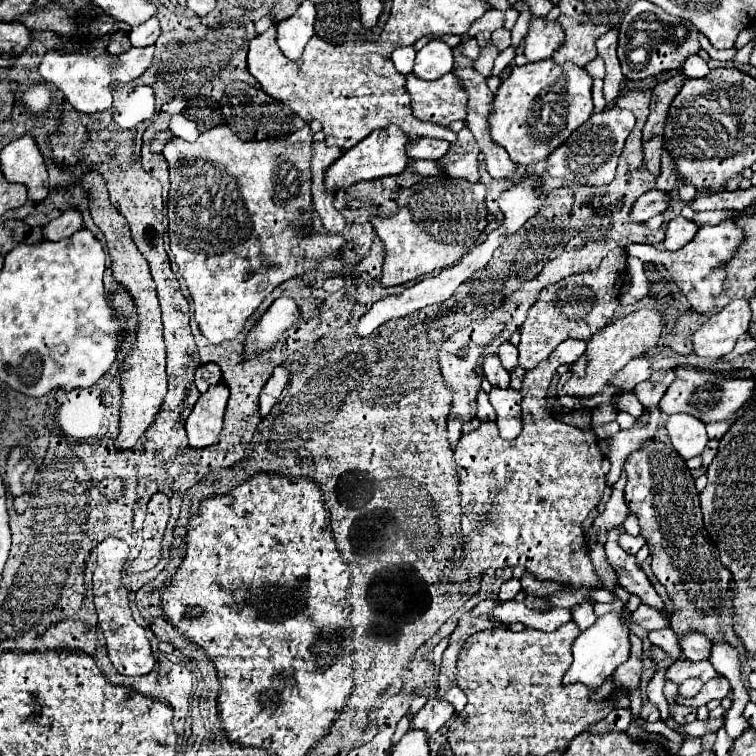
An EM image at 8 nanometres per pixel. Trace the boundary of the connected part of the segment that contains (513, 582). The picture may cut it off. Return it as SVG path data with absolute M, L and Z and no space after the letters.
M511 578L507 582L503 582L501 590L499 590L499 600L507 602L507 600L515 600L515 596L519 594L519 580Z

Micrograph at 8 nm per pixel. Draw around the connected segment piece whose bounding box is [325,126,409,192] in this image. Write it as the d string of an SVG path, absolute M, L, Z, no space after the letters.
M387 126L383 130L371 132L359 146L353 146L351 150L343 152L327 170L325 170L325 188L327 192L337 192L343 188L349 188L357 182L363 180L373 180L373 178L385 178L385 176L395 176L405 170L405 164L409 160L405 152L405 144L409 138L397 128L397 126Z

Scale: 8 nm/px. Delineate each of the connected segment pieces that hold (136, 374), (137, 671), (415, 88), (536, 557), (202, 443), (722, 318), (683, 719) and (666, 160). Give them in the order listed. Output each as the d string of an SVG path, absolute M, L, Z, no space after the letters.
M89 172L83 178L83 186L91 192L91 216L97 228L105 234L105 242L111 256L111 270L115 280L119 280L131 294L137 314L139 314L139 328L137 328L137 344L131 352L131 356L119 366L121 370L121 386L123 386L123 400L121 400L121 424L119 424L119 436L115 440L115 446L125 450L133 448L139 436L151 426L155 420L155 414L159 412L165 392L167 392L167 376L165 376L165 344L163 344L163 326L161 326L161 308L155 292L155 280L149 272L149 264L143 258L143 254L133 244L133 238L129 234L127 220L115 210L115 206L109 202L105 182L99 172Z
M105 538L97 546L97 566L93 572L93 604L99 614L99 626L103 630L105 642L107 642L107 652L113 662L113 666L125 674L125 676L143 676L149 674L155 666L155 658L149 646L149 640L145 636L145 628L135 624L127 600L127 590L121 584L121 572L123 564L129 558L129 548L121 538Z
M455 72L439 80L421 80L407 76L407 90L411 94L413 116L423 122L449 126L467 116L467 90Z
M565 340L565 342L561 342L561 344L557 346L555 352L551 352L551 356L549 356L547 360L543 360L539 366L535 366L533 370L529 370L529 372L525 374L523 386L521 386L521 396L523 396L523 402L521 402L521 406L523 406L523 430L521 430L521 434L519 434L515 440L507 442L507 440L499 438L499 430L497 430L495 422L481 422L481 426L479 426L477 430L467 432L467 434L463 434L463 436L459 438L457 448L455 448L455 462L457 462L459 478L461 478L461 482L459 482L459 498L461 498L461 510L463 510L463 514L461 514L463 556L459 558L459 562L453 566L453 570L451 570L451 574L449 574L449 580L451 580L451 582L465 582L465 580L477 578L477 576L485 574L485 572L491 570L491 568L493 568L493 570L503 570L503 568L523 566L523 568L529 570L537 580L557 580L557 582L561 582L561 584L569 584L571 588L575 588L575 590L561 592L561 602L559 602L559 604L551 604L553 608L569 608L569 610L571 610L573 606L581 604L583 600L587 600L587 594L585 594L587 588L601 588L601 582L599 582L599 578L597 578L597 574L595 574L595 568L593 568L593 564L591 564L591 560L589 560L589 556L587 556L589 548L587 548L587 540L585 540L585 532L583 532L583 528L581 528L581 522L587 518L587 514L589 514L591 510L597 508L597 504L599 504L601 498L603 498L603 490L607 488L607 478L605 478L605 474L603 474L603 470L601 470L603 452L601 452L597 437L590 426L581 429L569 426L569 424L565 424L565 422L551 422L553 416L549 416L549 414L551 414L553 408L547 406L547 388L549 388L549 384L551 384L553 374L557 372L557 368L559 368L561 364L571 364L575 358L579 358L581 352L585 352L585 342L581 342L581 340Z
M225 384L211 386L205 394L199 396L197 404L193 406L193 412L185 422L191 450L207 448L217 440L223 428L223 412L227 406L227 398L229 390Z
M731 300L721 312L713 314L699 332L693 334L695 354L723 358L729 354L741 334L749 330L751 308L745 300Z
M675 706L675 708L671 708L671 714L679 724L687 724L687 722L697 720L695 708L689 708L689 706Z
M663 152L663 158L661 158L661 174L657 178L657 184L655 188L657 190L663 190L665 194L671 194L671 190L677 186L677 176L673 172L673 164L671 164L671 156L667 152Z

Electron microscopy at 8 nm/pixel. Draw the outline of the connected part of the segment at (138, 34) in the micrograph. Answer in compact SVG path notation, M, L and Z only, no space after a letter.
M149 18L147 22L139 24L139 26L133 26L131 32L129 32L129 40L131 40L131 46L151 46L155 44L155 40L159 38L159 20L157 18Z

